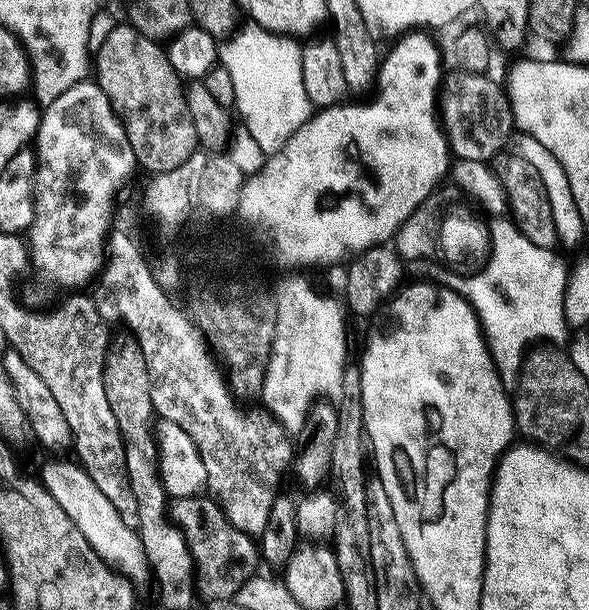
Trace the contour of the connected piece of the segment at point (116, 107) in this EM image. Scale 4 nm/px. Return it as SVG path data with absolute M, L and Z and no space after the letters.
M117 22L95 54L95 82L107 94L113 112L121 120L138 165L149 174L174 170L198 151L195 122L187 110L182 77L171 66L166 51L128 22Z

